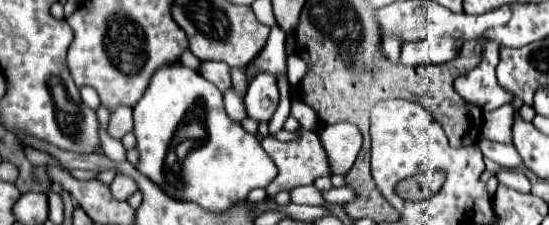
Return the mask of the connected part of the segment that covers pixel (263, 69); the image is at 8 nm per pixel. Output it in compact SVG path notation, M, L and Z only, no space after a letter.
M272 27L270 37L258 57L246 65L246 75L254 79L260 73L270 73L276 79L286 75L286 33L280 27Z

